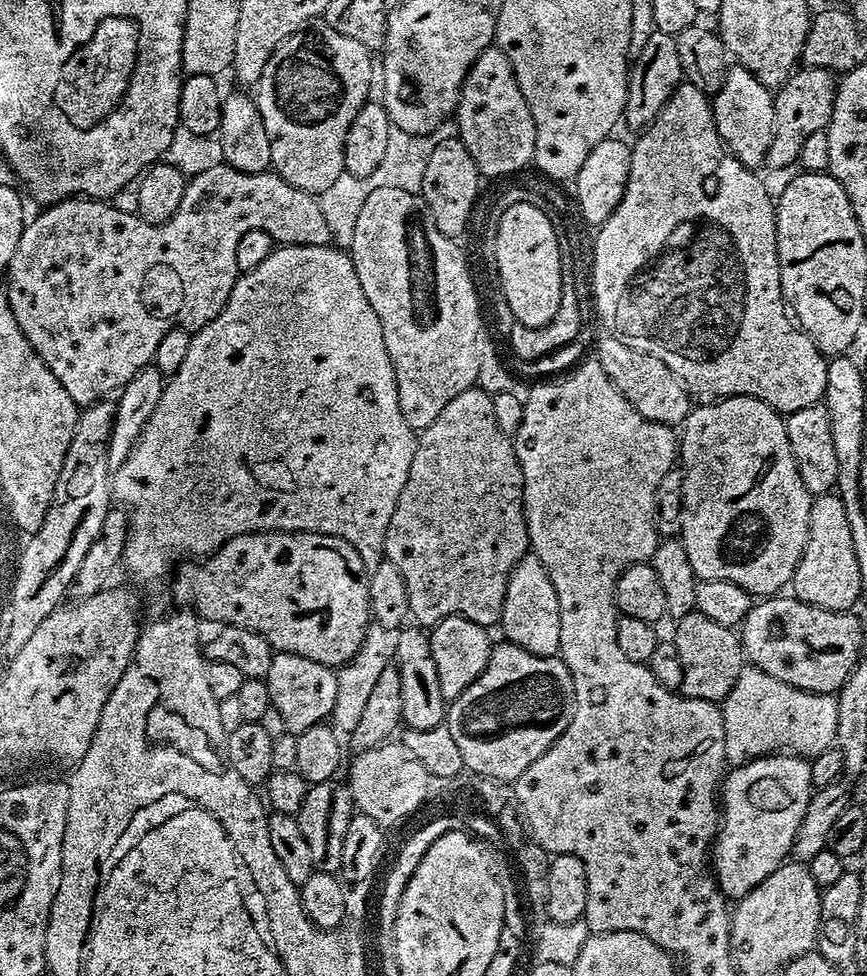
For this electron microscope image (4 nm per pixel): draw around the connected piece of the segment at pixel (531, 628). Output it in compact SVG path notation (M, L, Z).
M529 554L521 560L520 565L512 574L512 581L508 583L503 628L506 634L504 636L509 641L534 656L541 655L544 647L555 649L562 642L560 599L554 590L554 582L550 578L546 566L534 554Z

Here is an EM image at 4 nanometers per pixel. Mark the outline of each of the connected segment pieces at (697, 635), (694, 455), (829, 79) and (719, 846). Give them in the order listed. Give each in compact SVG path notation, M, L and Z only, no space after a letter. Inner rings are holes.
M693 612L675 625L674 643L682 658L684 671L683 695L691 700L723 702L734 690L740 675L746 667L744 645L741 637L732 633L729 625L714 622L703 612Z
M729 398L709 403L707 406L697 407L688 417L683 432L682 460L683 463L684 460L688 463L688 477L684 480L684 536L682 535L682 543L690 558L690 566L694 566L696 575L701 581L723 580L725 584L736 584L756 598L772 598L783 593L780 591L787 584L789 587L795 581L800 559L804 557L804 547L808 545L810 514L812 513L814 496L802 482L800 467L796 465L796 456L792 453L792 437L788 435L788 426L782 419L781 413L772 409L769 404L763 404L761 400Z
M813 68L799 71L791 82L775 93L774 134L776 137L770 146L770 154L766 161L767 167L788 168L791 164L799 165L806 140L812 134L827 132L834 114L837 91L838 80L833 73L821 68Z
M769 754L733 767L722 785L722 827L714 844L714 871L725 897L743 898L792 856L798 830L814 797L812 764L795 754Z

